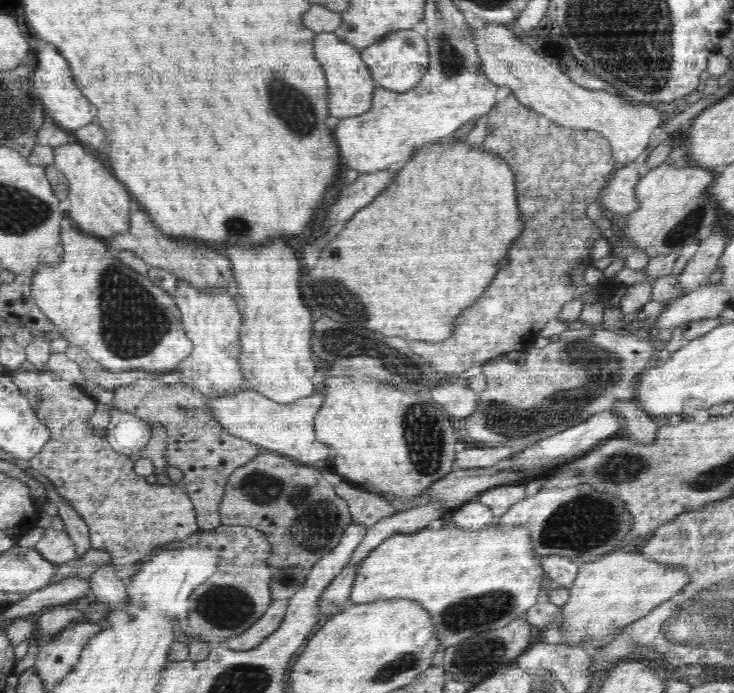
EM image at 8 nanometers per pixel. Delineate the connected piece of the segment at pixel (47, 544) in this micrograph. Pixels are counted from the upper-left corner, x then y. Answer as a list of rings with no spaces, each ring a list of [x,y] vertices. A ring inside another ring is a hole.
[[[48,529],[38,542],[35,550],[50,563],[56,565],[66,563],[77,558],[77,551],[73,541],[65,531]]]

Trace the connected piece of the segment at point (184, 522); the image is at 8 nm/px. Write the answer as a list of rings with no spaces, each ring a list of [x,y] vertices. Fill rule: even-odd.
[[[22,368],[10,372],[10,380],[18,387],[22,396],[28,399],[37,417],[50,429],[50,440],[28,464],[36,472],[46,476],[58,489],[89,529],[89,542],[92,549],[106,551],[116,568],[122,564],[138,564],[160,546],[174,541],[187,542],[194,532],[199,531],[196,511],[190,497],[184,492],[183,474],[176,466],[166,466],[169,485],[150,484],[134,470],[134,463],[128,455],[116,452],[105,439],[103,432],[94,430],[89,418],[96,410],[97,401],[87,395],[80,386],[63,380],[53,371],[26,371]]]

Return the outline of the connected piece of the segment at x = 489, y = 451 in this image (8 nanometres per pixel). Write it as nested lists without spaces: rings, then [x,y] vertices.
[[[501,444],[483,448],[465,448],[455,453],[453,470],[496,465],[500,461],[515,455],[518,451],[521,450],[512,450],[509,446],[502,446]]]

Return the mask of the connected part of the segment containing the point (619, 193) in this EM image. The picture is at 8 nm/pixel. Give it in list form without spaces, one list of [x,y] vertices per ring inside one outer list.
[[[623,167],[616,170],[608,186],[597,194],[595,202],[604,209],[627,215],[639,207],[635,191],[640,179],[637,168]]]

